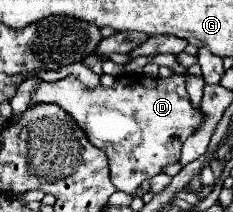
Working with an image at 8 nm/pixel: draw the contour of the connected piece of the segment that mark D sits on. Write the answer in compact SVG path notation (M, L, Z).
M124 74L110 88L102 84L88 88L76 76L68 76L32 90L30 106L56 104L70 114L84 128L88 140L106 152L112 184L122 192L134 194L146 178L160 174L168 164L180 160L184 140L202 124L202 112L192 108L184 80L184 74L172 74L164 80Z

